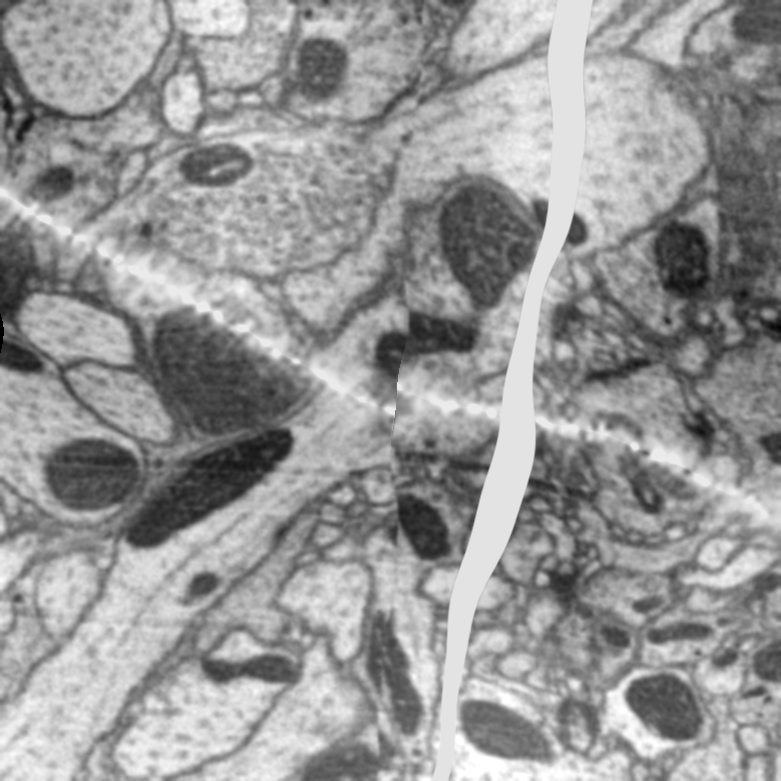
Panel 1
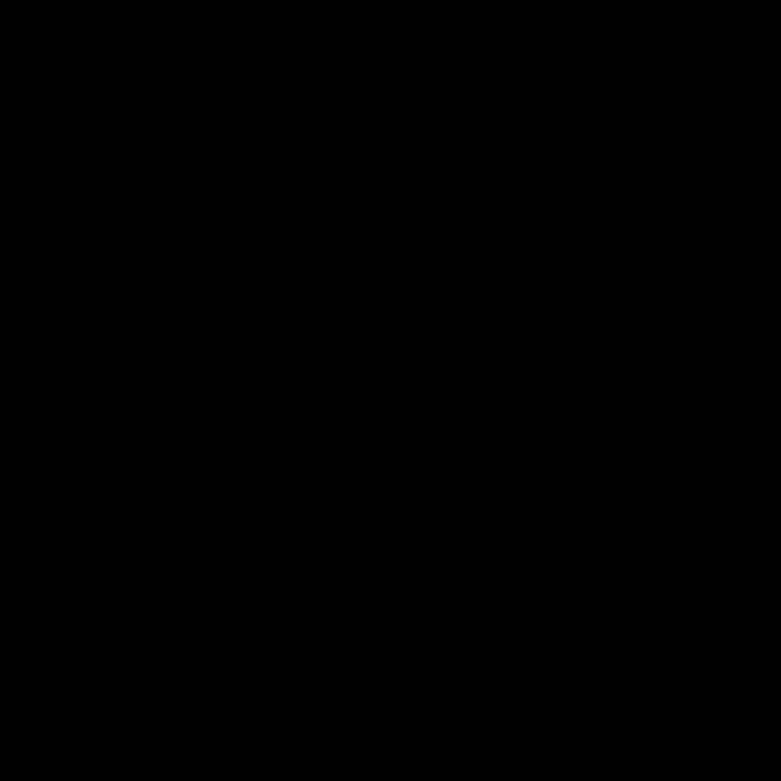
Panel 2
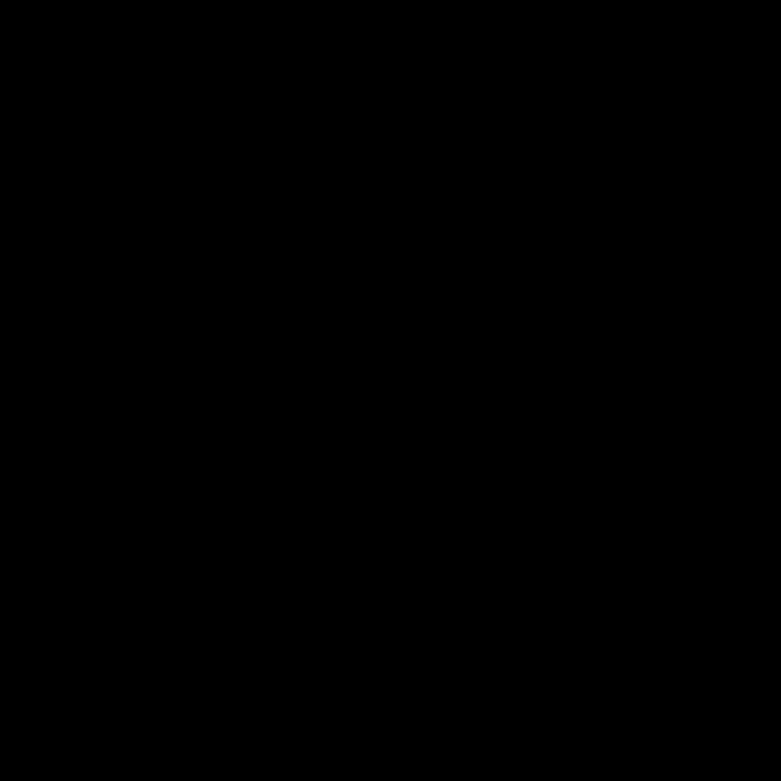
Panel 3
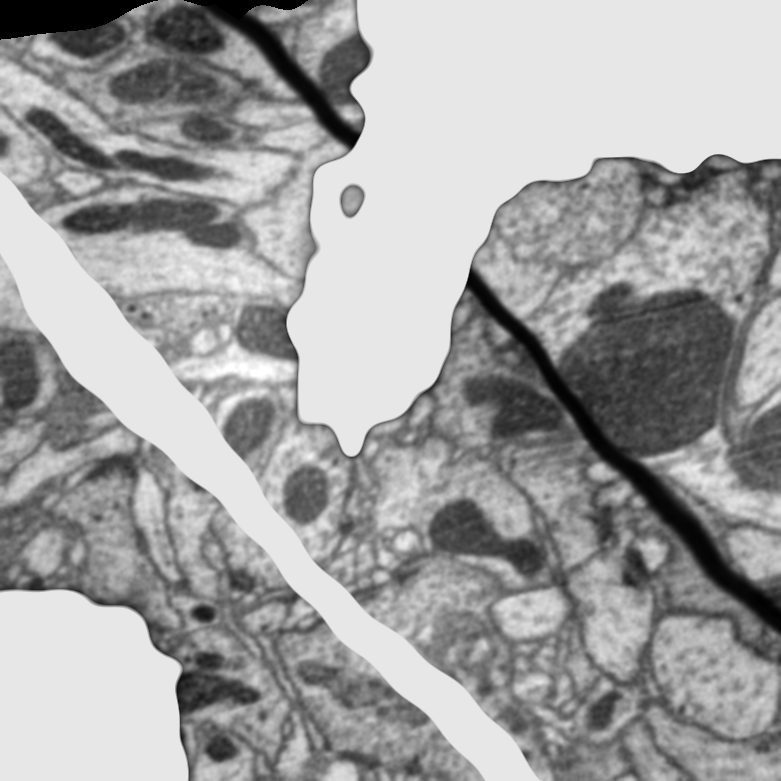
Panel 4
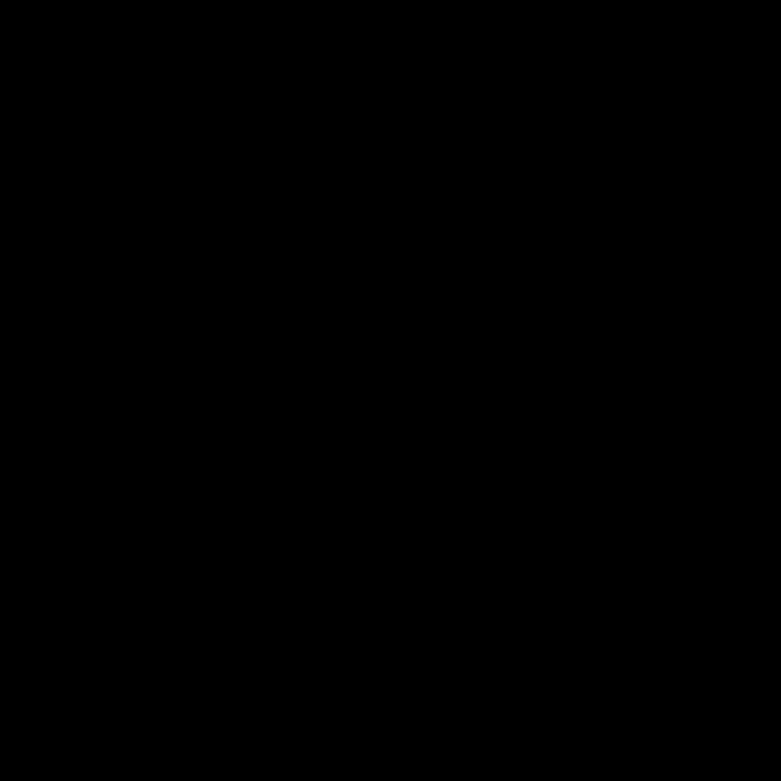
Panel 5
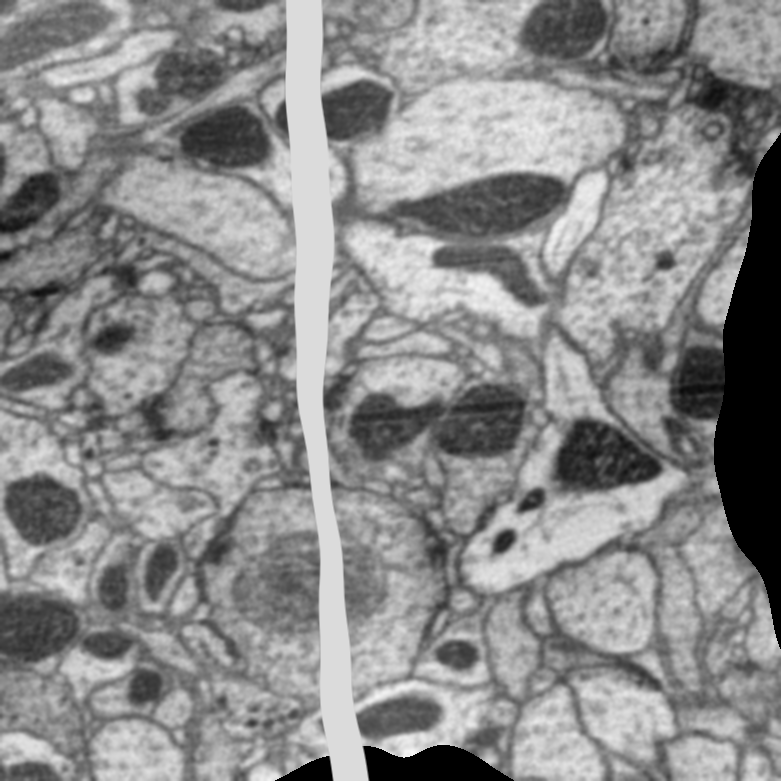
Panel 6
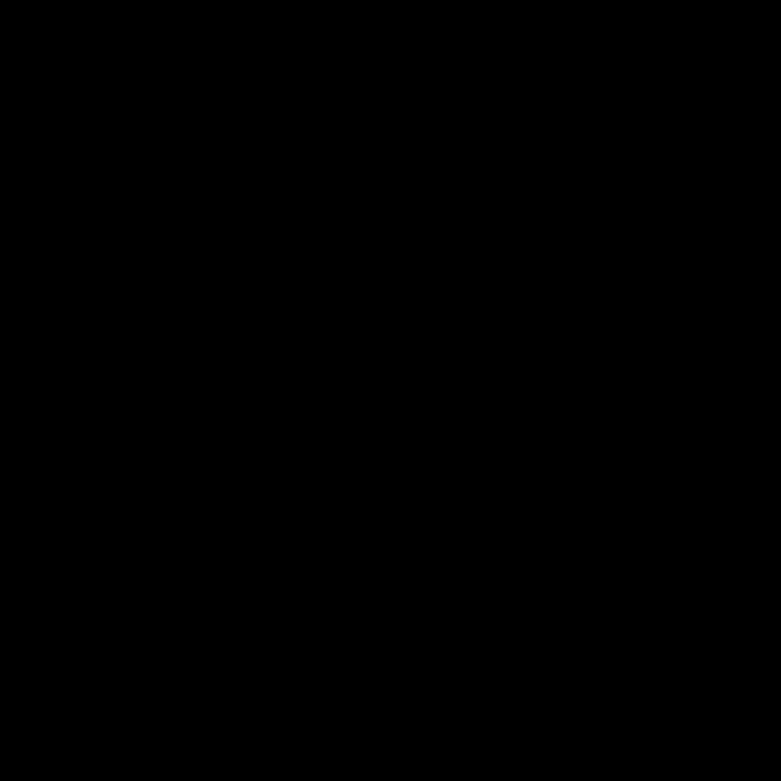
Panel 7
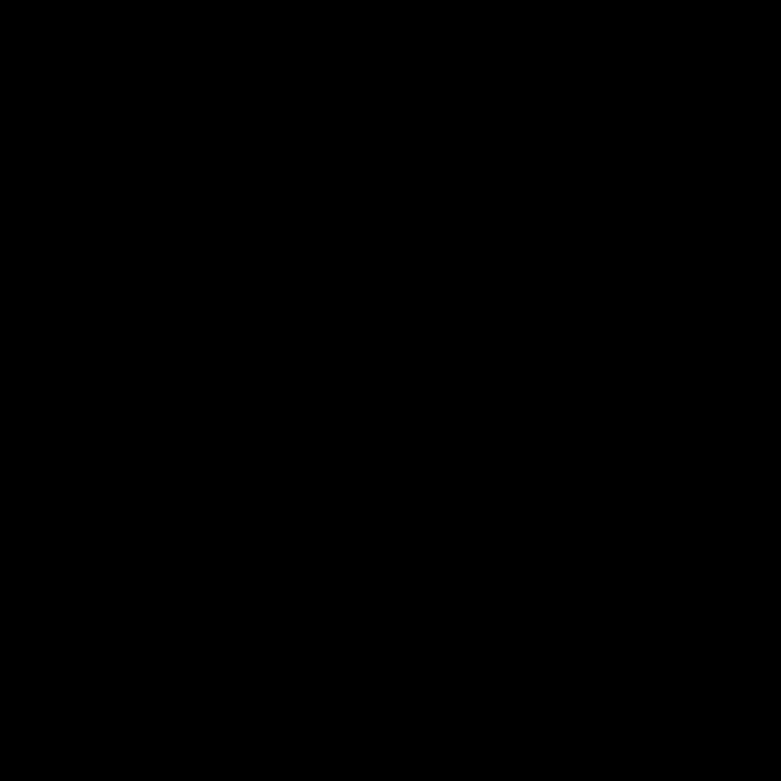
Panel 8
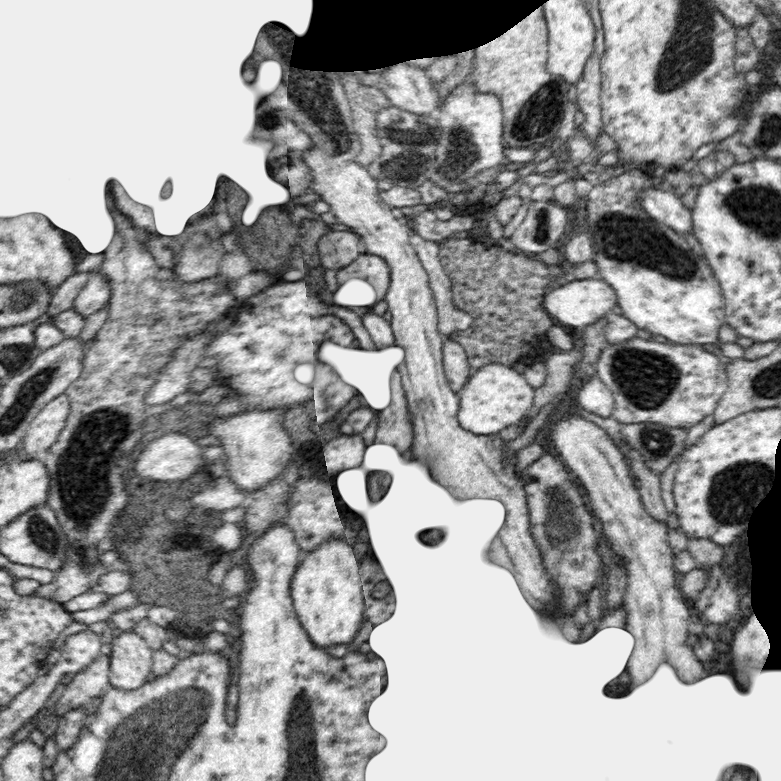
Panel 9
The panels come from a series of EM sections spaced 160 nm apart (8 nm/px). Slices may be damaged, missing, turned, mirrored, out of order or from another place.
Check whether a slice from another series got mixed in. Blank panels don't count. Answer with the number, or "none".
9

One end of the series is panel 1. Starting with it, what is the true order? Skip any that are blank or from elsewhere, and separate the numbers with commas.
1, 4, 6

